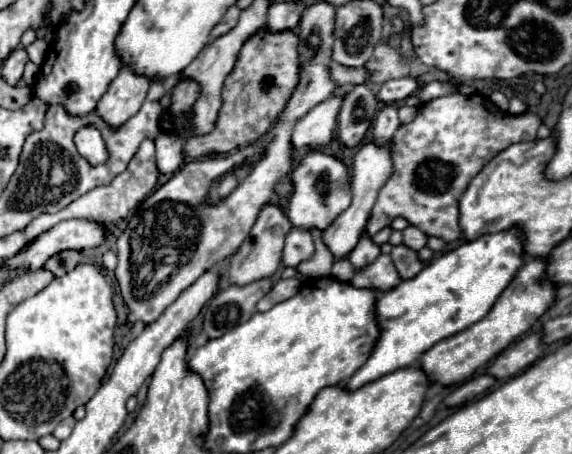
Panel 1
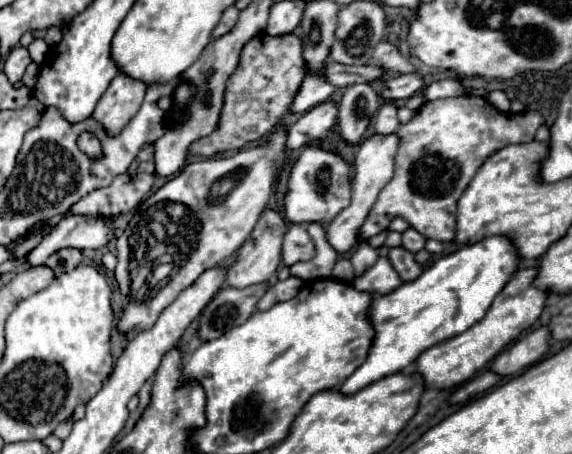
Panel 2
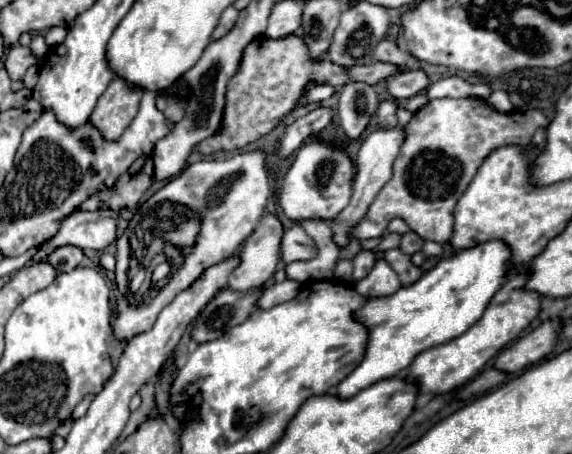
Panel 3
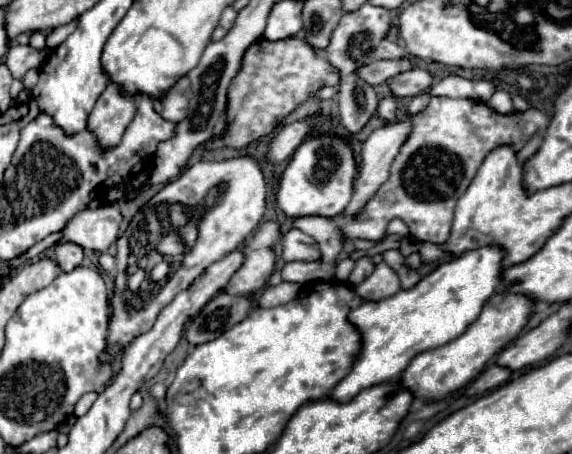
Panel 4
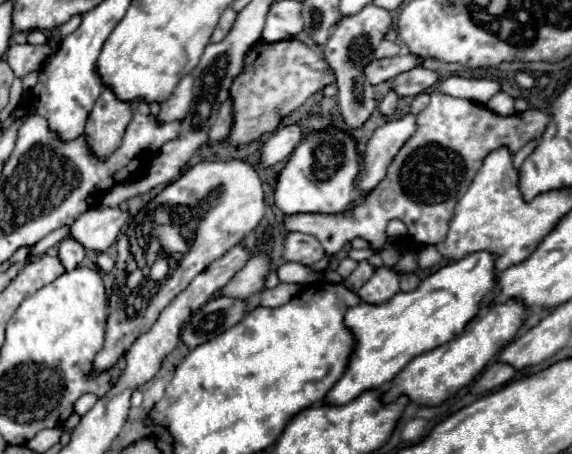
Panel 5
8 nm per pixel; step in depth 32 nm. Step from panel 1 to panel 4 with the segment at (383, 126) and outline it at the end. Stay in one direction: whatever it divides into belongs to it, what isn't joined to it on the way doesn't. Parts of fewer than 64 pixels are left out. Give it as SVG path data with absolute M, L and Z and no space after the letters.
M388 96L388 98L382 98L380 100L380 106L378 106L378 116L388 120L388 122L394 122L396 120L396 98L394 96Z

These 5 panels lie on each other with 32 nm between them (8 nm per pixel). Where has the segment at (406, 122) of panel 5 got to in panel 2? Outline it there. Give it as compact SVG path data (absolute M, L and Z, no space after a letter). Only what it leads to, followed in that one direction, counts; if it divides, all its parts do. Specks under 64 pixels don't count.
M372 134L370 138L366 138L356 154L356 162L354 162L354 180L352 180L352 202L348 208L344 208L330 224L328 224L328 240L334 246L336 252L346 252L356 240L358 240L358 228L362 226L362 222L366 220L372 204L376 202L376 196L380 194L380 190L390 182L392 174L394 174L394 156L398 152L398 144L400 138L398 134Z

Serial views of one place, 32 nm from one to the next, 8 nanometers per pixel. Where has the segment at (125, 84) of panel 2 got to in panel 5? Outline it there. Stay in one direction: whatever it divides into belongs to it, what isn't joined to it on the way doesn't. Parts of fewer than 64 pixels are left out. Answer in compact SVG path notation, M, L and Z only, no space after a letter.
M106 88L88 116L84 136L90 152L98 160L106 160L120 144L128 122L132 120L132 104L120 102Z

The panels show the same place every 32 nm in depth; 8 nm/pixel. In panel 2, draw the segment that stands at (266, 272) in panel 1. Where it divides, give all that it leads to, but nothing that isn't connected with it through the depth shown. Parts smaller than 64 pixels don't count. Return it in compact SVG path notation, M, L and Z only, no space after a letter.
M266 210L260 216L260 220L258 220L256 228L252 230L252 234L248 236L248 240L242 244L242 248L234 256L234 262L228 270L228 286L248 288L248 286L254 286L254 284L260 284L260 282L268 282L276 274L276 268L280 264L282 238L284 238L286 230L288 230L288 226L282 220L282 216L274 210Z

